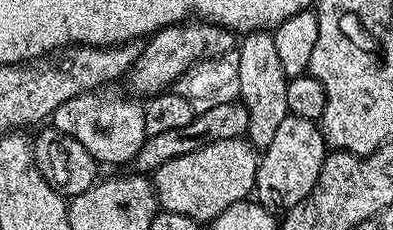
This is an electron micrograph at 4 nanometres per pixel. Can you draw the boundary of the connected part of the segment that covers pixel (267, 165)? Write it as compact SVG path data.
M289 113L277 128L273 141L262 148L254 189L258 202L272 212L286 213L313 189L328 154L329 148L320 124L316 120Z

